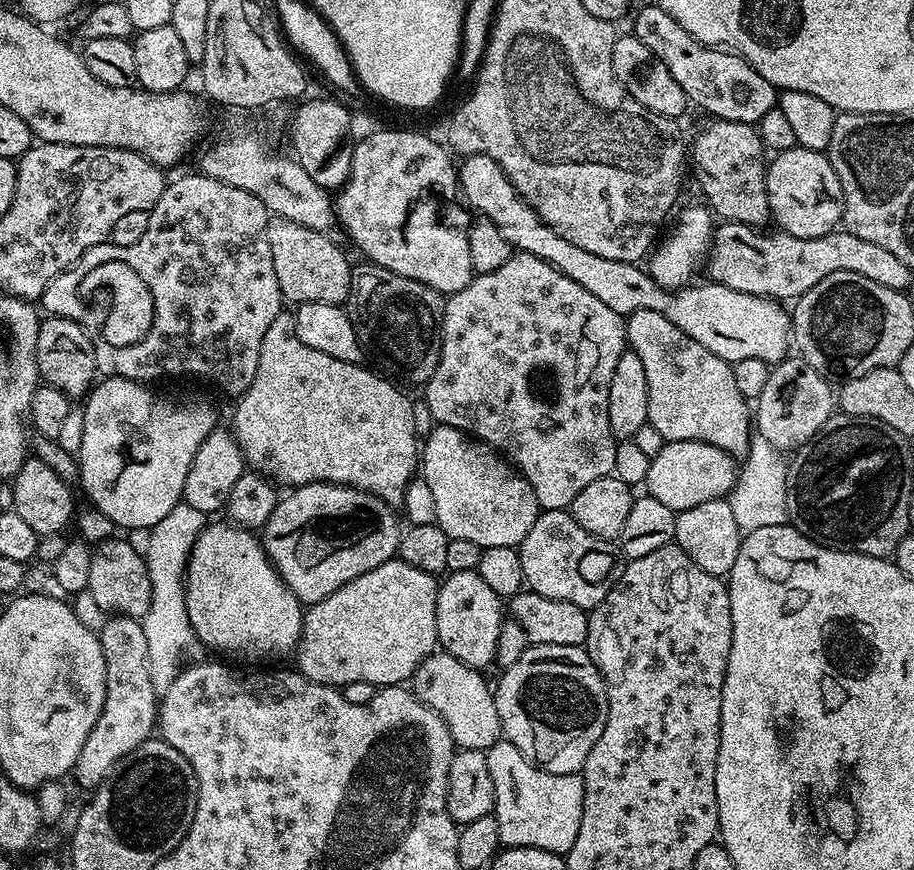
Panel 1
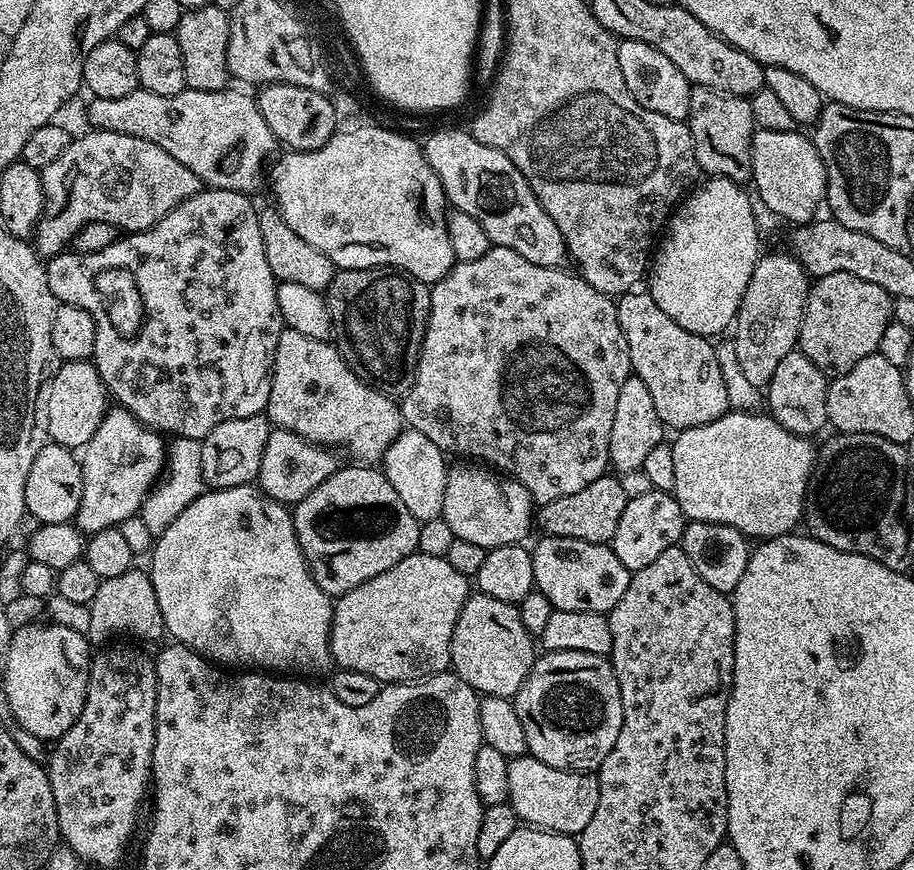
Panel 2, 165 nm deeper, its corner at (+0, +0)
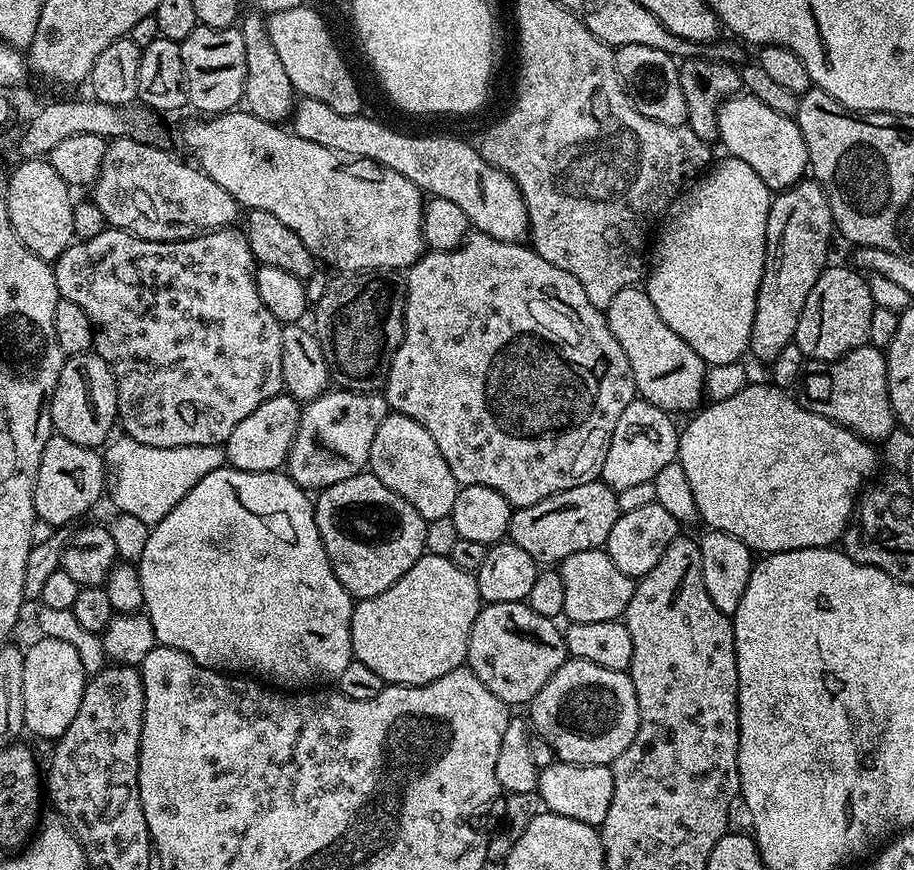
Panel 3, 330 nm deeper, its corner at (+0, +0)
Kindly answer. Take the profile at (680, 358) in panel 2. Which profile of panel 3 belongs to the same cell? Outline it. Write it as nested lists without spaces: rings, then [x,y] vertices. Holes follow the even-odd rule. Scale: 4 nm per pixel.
[[[633,286],[618,290],[618,294],[614,294],[614,302],[610,302],[606,309],[606,315],[610,334],[614,334],[618,346],[622,348],[622,354],[626,354],[636,391],[643,399],[649,400],[651,404],[669,414],[688,411],[691,413],[701,407],[706,396],[705,362],[662,322],[662,318],[658,318],[654,302],[650,302],[643,287]]]

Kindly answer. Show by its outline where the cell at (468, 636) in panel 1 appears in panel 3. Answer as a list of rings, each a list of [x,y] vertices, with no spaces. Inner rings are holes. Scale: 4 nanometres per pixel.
[[[527,602],[484,604],[478,618],[474,618],[474,626],[470,630],[467,667],[480,679],[482,686],[486,686],[486,690],[490,690],[490,694],[494,694],[503,704],[531,705],[538,690],[542,690],[542,686],[546,686],[546,682],[550,682],[552,675],[569,659],[561,625],[558,626],[556,623],[553,617],[535,612]]]

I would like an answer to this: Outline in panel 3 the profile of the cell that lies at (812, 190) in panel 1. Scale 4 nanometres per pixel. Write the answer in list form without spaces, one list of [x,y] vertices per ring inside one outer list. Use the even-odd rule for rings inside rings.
[[[737,94],[721,106],[716,125],[718,140],[724,143],[725,153],[746,162],[773,193],[783,192],[805,179],[809,171],[808,151],[802,130],[793,117],[777,114],[770,106],[762,106],[758,98]]]

